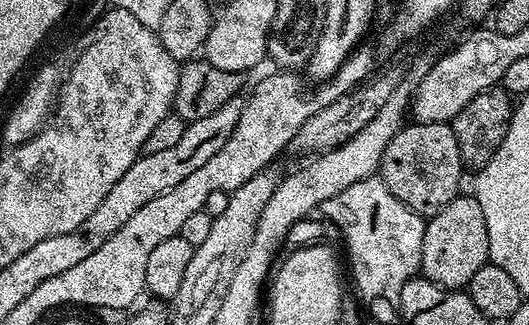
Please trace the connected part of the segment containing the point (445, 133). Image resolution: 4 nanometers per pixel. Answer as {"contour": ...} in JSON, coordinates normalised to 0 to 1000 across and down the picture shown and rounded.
{"contour":[[[771,378],[739,428],[735,449],[728,449],[715,538],[728,572],[735,572],[735,585],[743,585],[743,597],[790,665],[822,665],[836,640],[849,634],[853,612],[870,600],[868,563],[879,538],[858,391],[851,378]]]}

